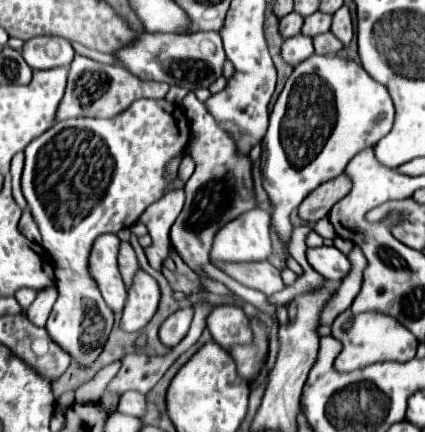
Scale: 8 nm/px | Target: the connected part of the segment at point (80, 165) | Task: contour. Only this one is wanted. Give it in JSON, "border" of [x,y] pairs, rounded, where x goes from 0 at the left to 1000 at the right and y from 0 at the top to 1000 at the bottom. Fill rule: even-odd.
{"border":[[[318,231],[289,264],[271,273],[162,273],[125,287],[111,306],[82,319],[59,343],[59,394],[49,412],[54,449],[68,486],[96,532],[96,569],[120,588],[139,690],[111,741],[111,769],[134,801],[148,801],[158,819],[191,847],[214,843],[238,819],[256,769],[266,759],[266,718],[242,699],[242,685],[209,639],[205,602],[214,569],[238,542],[275,542],[285,528],[304,528],[327,509],[346,477],[384,454],[388,435],[388,380],[435,347],[449,301],[440,269],[412,241],[393,231]]]}

